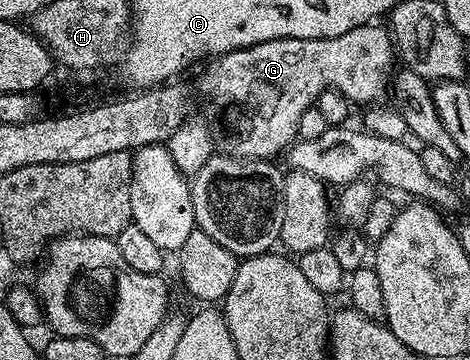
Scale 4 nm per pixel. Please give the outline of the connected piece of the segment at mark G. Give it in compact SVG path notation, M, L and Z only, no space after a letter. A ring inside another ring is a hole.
M372 23L353 27L353 31L329 39L273 39L257 43L232 53L221 53L208 65L211 66L199 81L199 93L207 97L213 112L220 113L226 152L233 157L271 161L295 144L299 135L297 123L304 111L314 106L321 91L336 89L356 106L371 107L382 102L379 100L388 96L392 84L397 50L390 32L379 23Z

